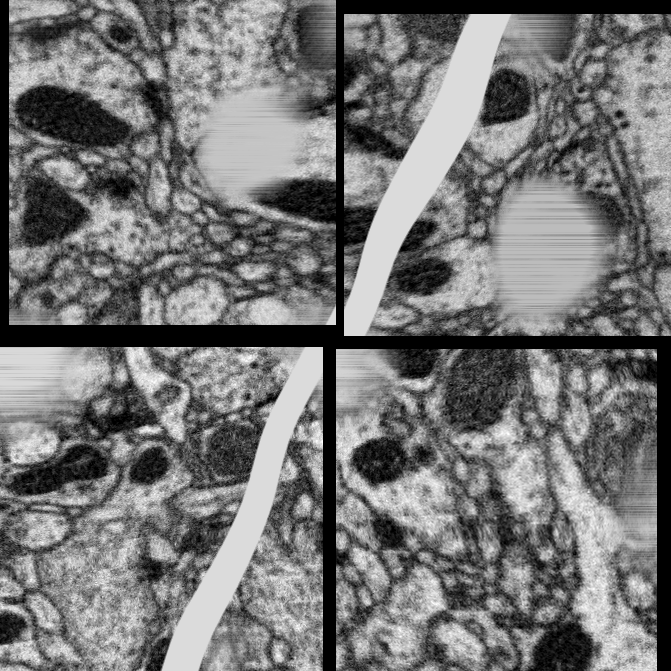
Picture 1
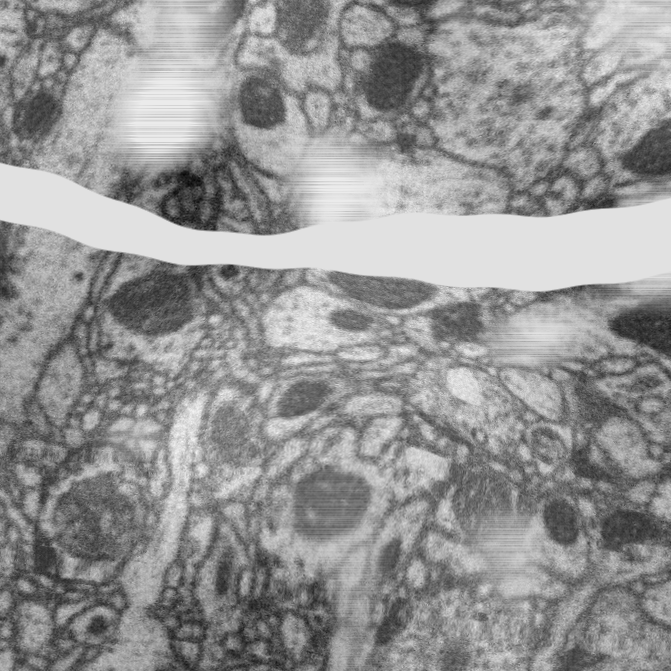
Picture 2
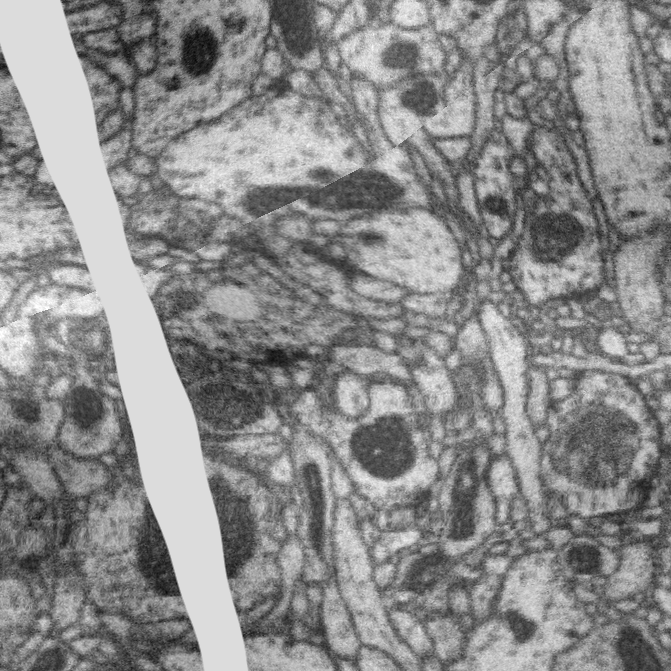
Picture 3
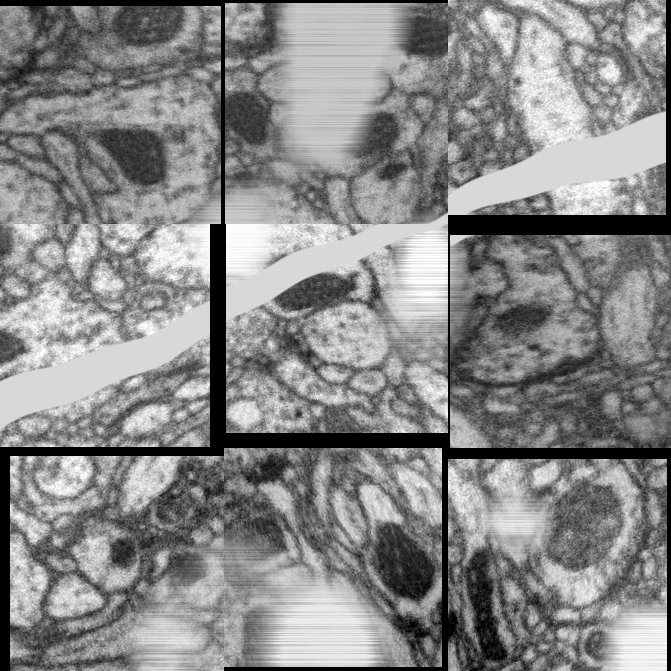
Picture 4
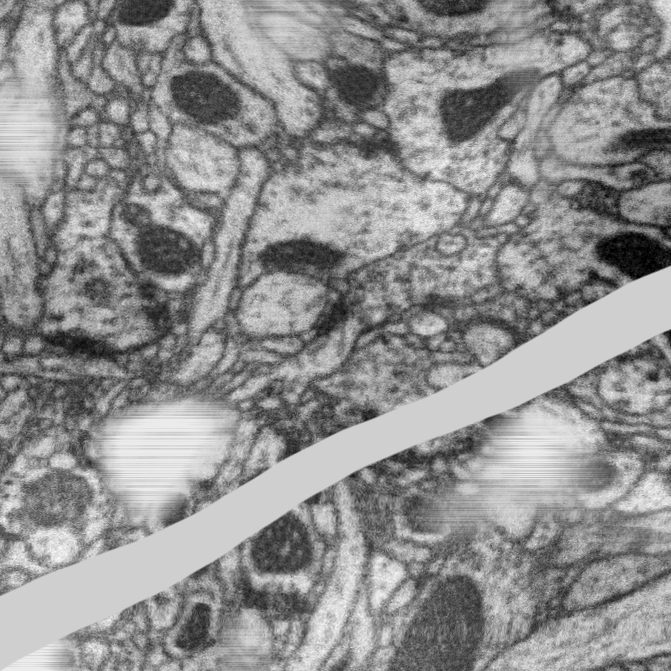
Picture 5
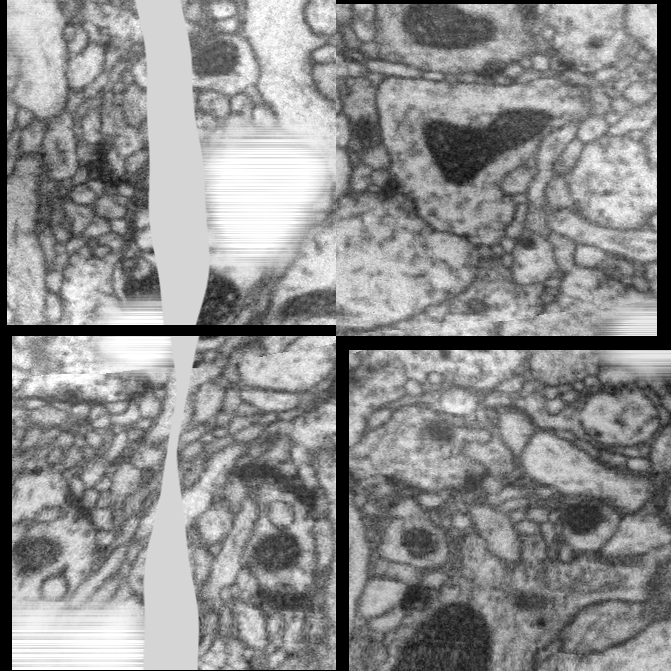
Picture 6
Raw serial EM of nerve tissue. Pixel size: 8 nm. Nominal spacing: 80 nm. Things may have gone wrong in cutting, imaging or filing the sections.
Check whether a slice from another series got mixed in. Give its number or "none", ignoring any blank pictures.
none

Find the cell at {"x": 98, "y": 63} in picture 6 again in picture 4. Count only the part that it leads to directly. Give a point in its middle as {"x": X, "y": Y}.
{"x": 500, "y": 25}

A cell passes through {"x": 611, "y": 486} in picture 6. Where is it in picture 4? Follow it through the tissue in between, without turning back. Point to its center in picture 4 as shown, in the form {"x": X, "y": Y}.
{"x": 153, "y": 473}

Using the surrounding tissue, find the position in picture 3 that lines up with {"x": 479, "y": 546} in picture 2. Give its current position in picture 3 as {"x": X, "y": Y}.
{"x": 218, "y": 439}

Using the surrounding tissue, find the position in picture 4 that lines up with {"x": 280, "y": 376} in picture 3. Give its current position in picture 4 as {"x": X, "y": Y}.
{"x": 280, "y": 491}

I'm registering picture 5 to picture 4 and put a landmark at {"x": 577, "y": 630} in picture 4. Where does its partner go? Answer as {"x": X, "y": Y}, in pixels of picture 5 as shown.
{"x": 88, "y": 641}

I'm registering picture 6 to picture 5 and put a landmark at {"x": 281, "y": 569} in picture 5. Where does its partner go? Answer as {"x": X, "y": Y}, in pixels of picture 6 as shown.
{"x": 280, "y": 572}

